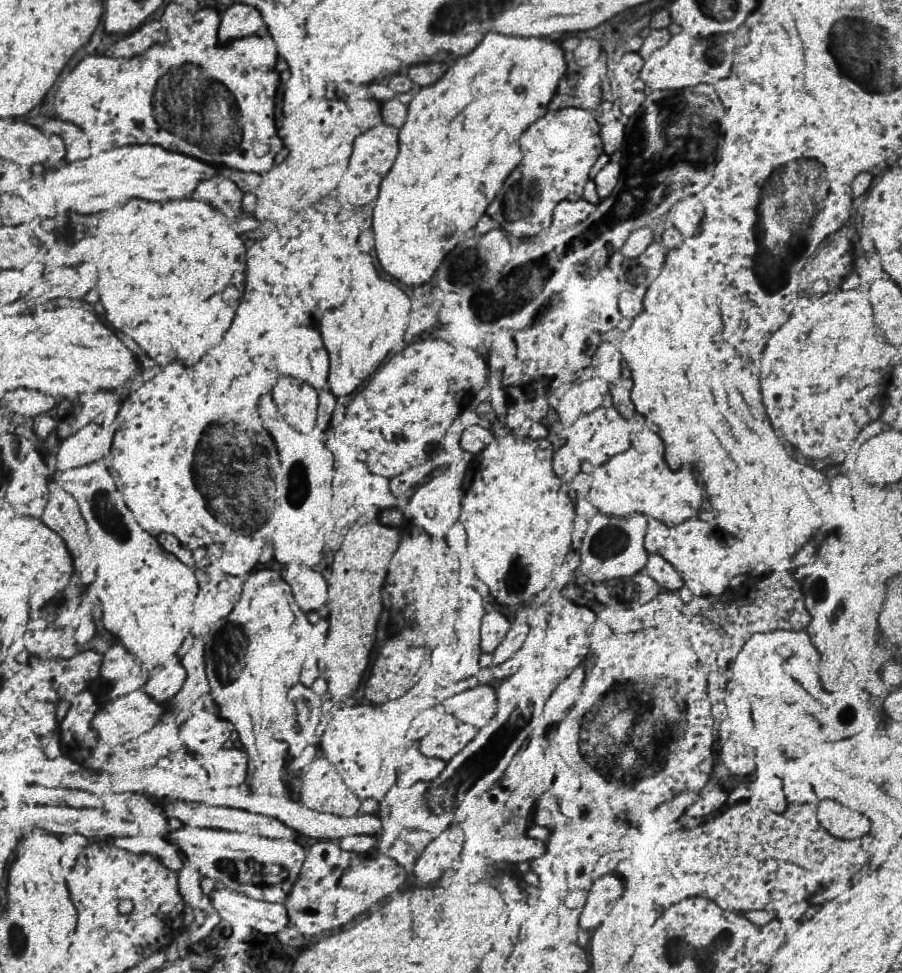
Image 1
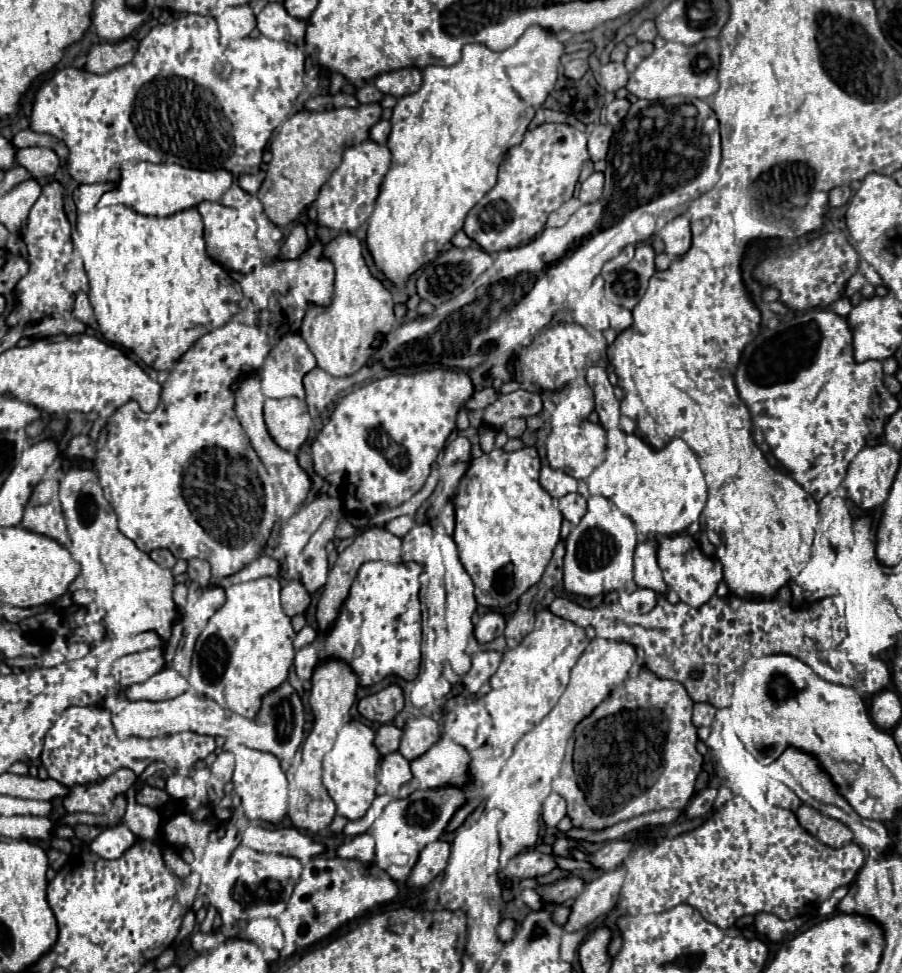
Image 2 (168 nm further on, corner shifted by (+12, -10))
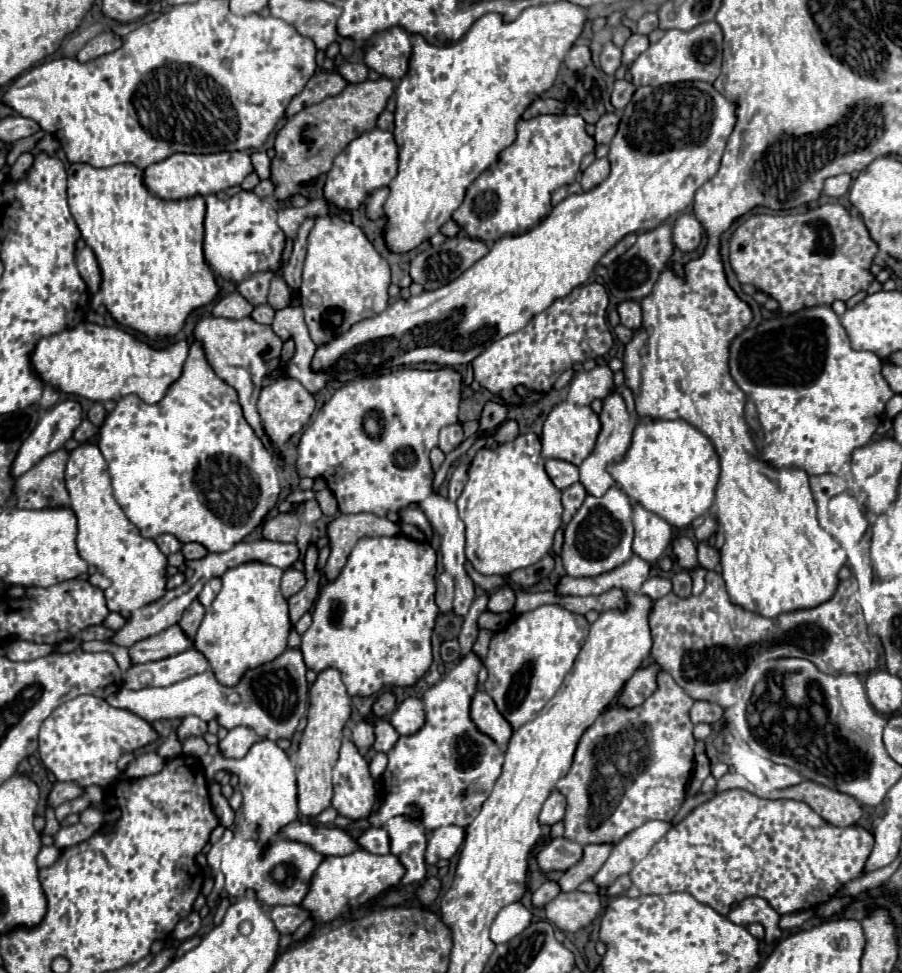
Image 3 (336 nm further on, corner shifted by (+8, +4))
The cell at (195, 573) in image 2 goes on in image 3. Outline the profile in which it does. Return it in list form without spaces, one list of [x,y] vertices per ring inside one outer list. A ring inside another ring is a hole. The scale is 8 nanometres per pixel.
[[[191,542],[191,544],[183,544],[181,552],[183,552],[185,560],[197,560],[197,558],[203,558],[203,556],[207,554],[207,550],[205,550],[201,544],[195,544],[195,542]]]

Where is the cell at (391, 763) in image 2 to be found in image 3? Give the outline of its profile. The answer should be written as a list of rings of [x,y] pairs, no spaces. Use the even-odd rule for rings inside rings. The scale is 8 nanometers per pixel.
[[[365,718],[365,720],[369,724],[373,724],[373,728],[375,728],[375,744],[373,744],[373,748],[377,752],[387,752],[399,738],[395,728],[387,720],[371,720],[371,718]]]

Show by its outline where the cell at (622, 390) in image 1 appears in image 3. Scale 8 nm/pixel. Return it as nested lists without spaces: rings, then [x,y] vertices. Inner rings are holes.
[[[649,420],[635,428],[631,448],[627,450],[625,458],[613,466],[609,466],[609,474],[613,480],[623,488],[623,492],[649,512],[661,516],[675,528],[689,526],[695,518],[709,512],[715,500],[715,488],[719,480],[719,456],[715,452],[713,442],[691,426],[685,420]]]

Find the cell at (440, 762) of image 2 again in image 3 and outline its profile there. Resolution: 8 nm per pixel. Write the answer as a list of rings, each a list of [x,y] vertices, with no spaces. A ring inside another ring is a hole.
[[[469,652],[443,680],[423,694],[425,724],[415,734],[399,736],[397,744],[387,752],[389,764],[379,778],[381,806],[377,812],[371,812],[371,826],[383,828],[385,820],[391,816],[409,816],[413,808],[421,808],[425,832],[451,824],[467,828],[477,818],[503,768],[503,750],[487,734],[479,732],[469,714],[479,668],[481,660]]]

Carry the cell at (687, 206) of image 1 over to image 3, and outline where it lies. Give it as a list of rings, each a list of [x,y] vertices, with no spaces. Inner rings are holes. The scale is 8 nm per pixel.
[[[681,214],[673,224],[673,242],[681,252],[693,252],[703,240],[701,222],[693,214]]]

